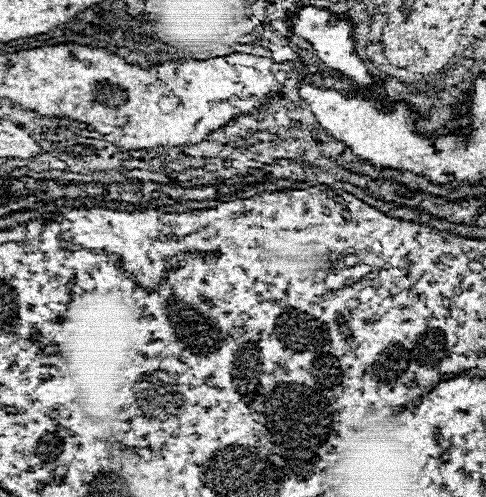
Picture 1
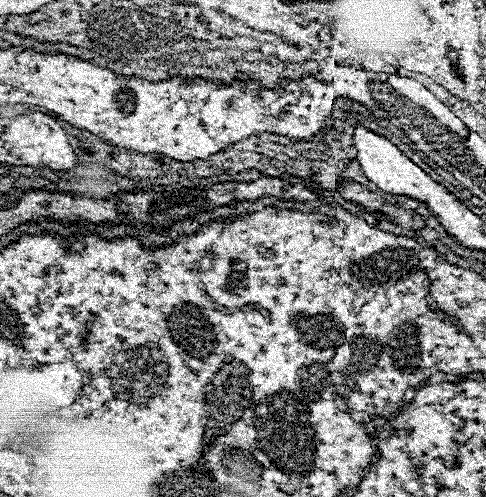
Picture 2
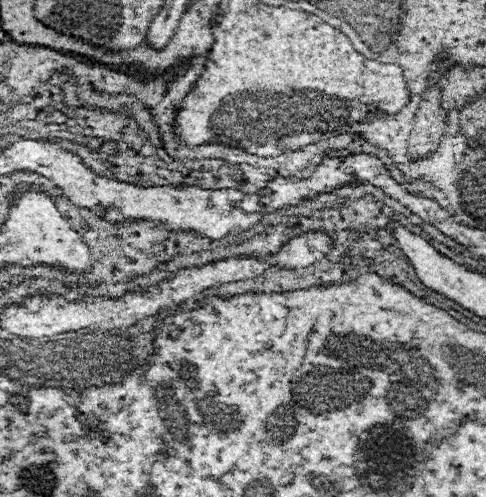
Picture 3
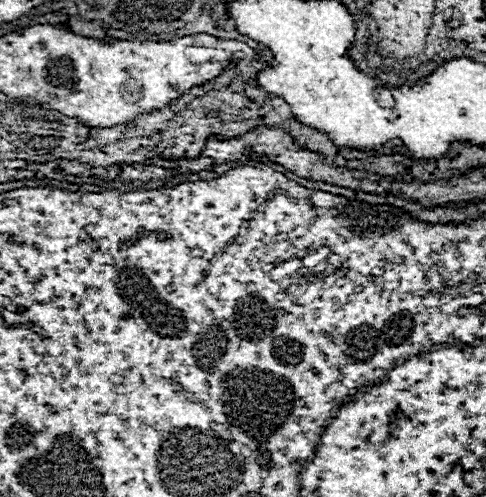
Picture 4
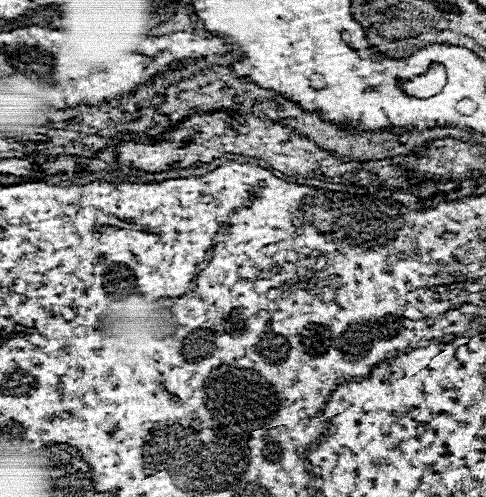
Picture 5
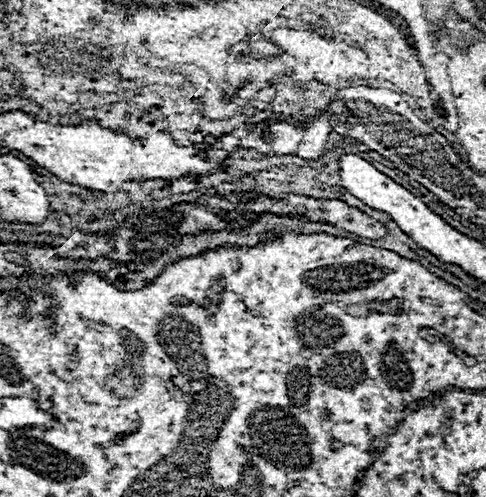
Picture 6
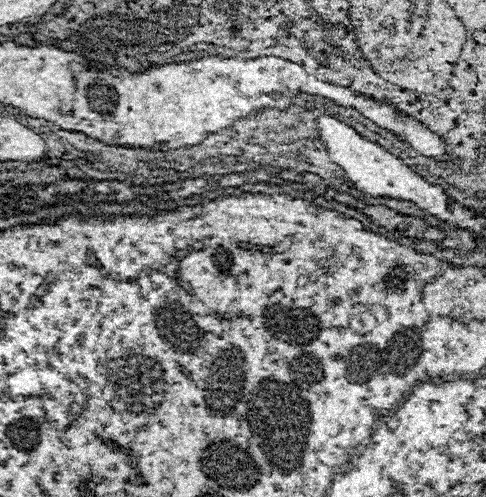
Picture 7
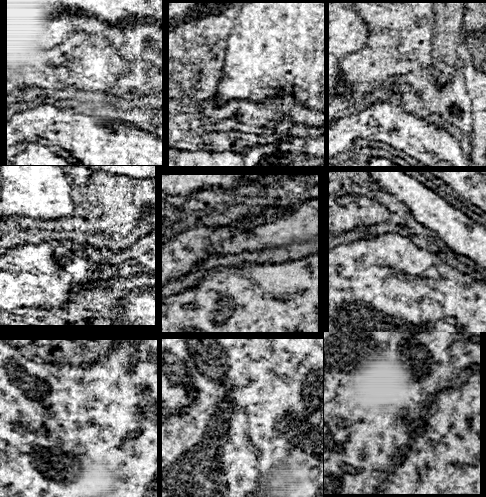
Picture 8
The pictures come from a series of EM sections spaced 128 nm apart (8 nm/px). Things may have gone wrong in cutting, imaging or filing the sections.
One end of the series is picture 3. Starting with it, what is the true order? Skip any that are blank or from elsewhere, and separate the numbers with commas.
3, 8, 6, 2, 7, 1, 4, 5

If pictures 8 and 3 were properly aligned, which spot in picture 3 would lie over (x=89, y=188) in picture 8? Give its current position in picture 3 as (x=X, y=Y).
(x=80, y=211)

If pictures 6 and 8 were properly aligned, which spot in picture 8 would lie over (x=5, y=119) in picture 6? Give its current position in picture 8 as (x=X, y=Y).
(x=30, y=97)

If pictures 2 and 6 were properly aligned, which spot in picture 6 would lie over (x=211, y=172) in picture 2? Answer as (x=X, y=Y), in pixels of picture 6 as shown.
(x=183, y=173)

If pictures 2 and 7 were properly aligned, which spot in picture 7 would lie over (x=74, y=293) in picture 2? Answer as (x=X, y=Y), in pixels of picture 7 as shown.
(x=64, y=305)

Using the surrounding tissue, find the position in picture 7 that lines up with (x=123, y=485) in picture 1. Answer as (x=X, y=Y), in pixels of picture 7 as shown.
(x=101, y=471)

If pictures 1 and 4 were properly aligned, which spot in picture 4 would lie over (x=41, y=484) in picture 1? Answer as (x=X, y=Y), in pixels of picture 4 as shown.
(x=6, y=476)

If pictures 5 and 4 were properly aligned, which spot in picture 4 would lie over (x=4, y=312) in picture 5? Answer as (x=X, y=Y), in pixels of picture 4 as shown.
(x=15, y=307)

